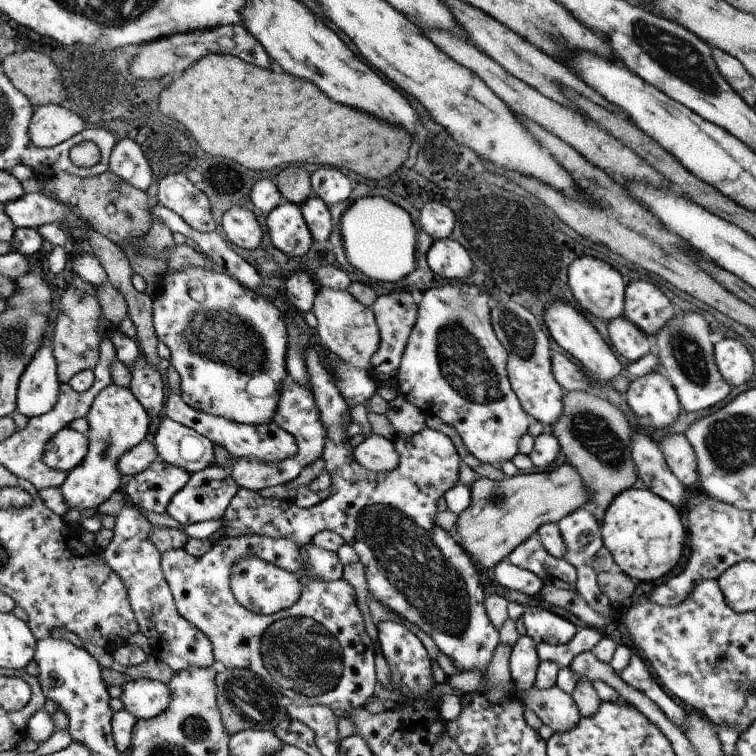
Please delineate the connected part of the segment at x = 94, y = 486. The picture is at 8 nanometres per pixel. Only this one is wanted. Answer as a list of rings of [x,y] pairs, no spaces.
[[[114,382],[102,390],[95,398],[86,419],[89,424],[87,434],[88,450],[83,462],[69,471],[67,480],[60,487],[64,502],[78,510],[97,508],[106,502],[118,488],[122,488],[120,478],[120,458],[139,445],[148,434],[148,413],[143,403],[136,398],[129,387],[121,387]]]

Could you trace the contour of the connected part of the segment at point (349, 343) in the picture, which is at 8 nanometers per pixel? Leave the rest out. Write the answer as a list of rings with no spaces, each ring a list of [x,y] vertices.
[[[318,288],[311,310],[316,317],[318,338],[324,348],[338,355],[344,362],[360,370],[370,370],[370,358],[380,348],[380,330],[371,307],[360,304],[348,290]]]

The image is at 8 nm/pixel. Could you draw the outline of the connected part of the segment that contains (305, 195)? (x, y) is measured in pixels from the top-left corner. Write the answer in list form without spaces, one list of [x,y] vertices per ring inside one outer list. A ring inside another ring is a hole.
[[[290,166],[282,170],[275,183],[285,201],[300,205],[313,196],[311,176],[298,166]]]

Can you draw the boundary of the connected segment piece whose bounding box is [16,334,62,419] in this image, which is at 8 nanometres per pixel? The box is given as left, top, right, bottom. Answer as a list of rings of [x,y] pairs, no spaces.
[[[44,334],[44,344],[40,350],[36,350],[36,356],[28,364],[19,382],[16,412],[29,419],[50,412],[59,398],[58,388],[62,388],[62,382],[58,382],[59,376],[56,376],[53,348],[46,346],[46,340],[48,334]]]

